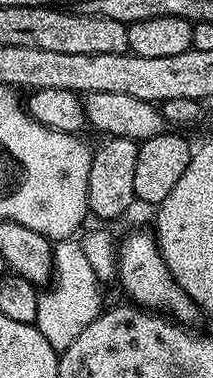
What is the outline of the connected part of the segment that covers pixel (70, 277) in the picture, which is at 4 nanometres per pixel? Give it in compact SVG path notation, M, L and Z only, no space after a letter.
M58 240L53 243L54 248L54 277L39 293L36 320L34 325L52 344L52 348L59 352L66 350L92 320L96 320L104 309L102 303L103 283L99 282L92 270L88 259L84 256L84 248L78 240Z

